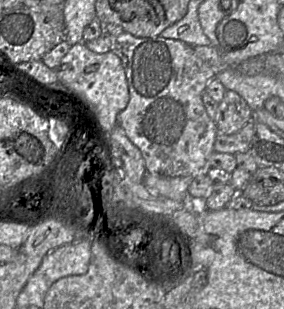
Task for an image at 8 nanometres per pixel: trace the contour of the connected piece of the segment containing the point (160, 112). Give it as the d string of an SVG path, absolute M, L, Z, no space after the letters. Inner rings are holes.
M123 31L110 36L110 41L110 51L121 59L129 89L129 102L118 114L117 125L124 129L129 140L141 151L147 173L193 179L206 176L211 169L217 127L206 112L203 94L207 84L216 78L218 70L199 58L193 46L179 40L160 36L140 38Z

